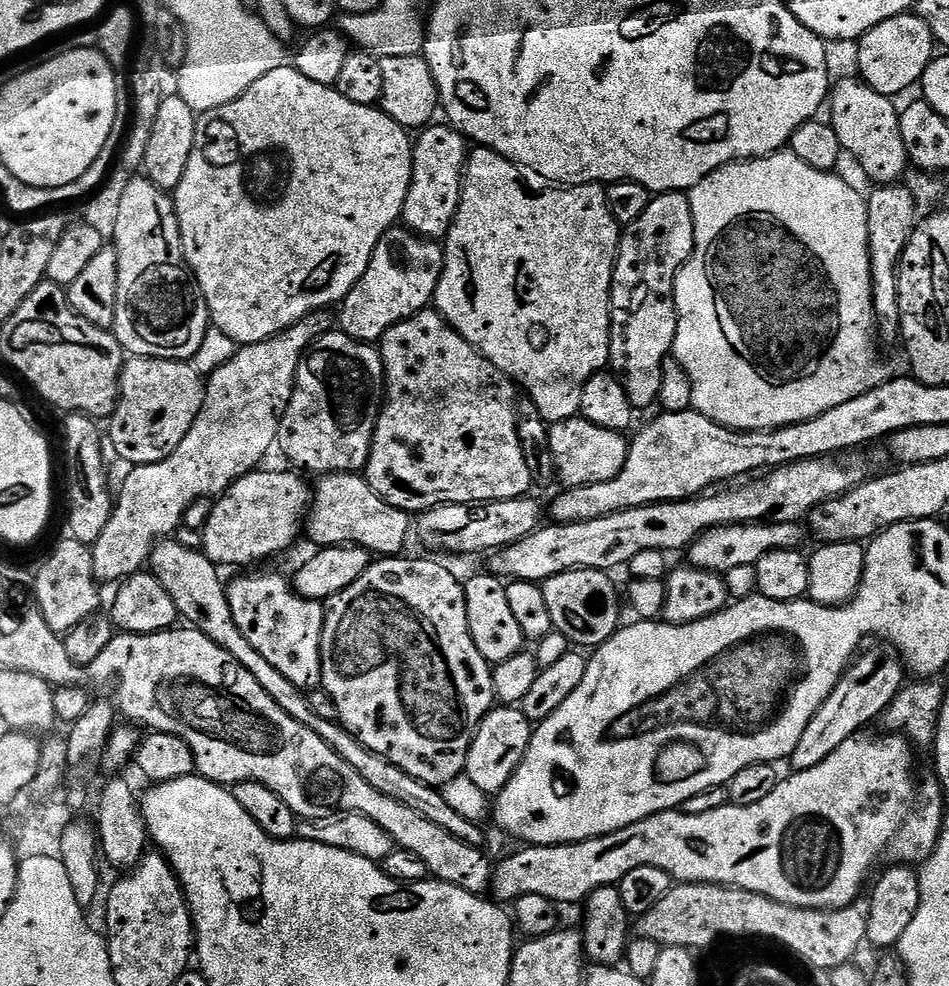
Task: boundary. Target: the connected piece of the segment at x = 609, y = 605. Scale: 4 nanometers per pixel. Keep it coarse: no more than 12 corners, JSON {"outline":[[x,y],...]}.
{"outline":[[607,571],[543,581],[553,629],[577,649],[621,627],[622,596]]}

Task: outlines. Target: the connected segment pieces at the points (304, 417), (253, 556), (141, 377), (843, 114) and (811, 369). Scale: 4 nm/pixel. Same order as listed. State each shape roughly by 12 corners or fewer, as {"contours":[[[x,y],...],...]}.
{"contours":[[[339,330],[300,362],[278,448],[363,473],[384,399],[379,351]],[[253,470],[213,503],[202,551],[252,564],[299,536],[310,488]],[[125,359],[110,417],[128,466],[174,454],[202,410],[191,363]],[[859,78],[831,85],[840,147],[873,185],[909,171],[901,109]],[[790,150],[688,192],[672,352],[767,432],[885,383],[866,200]]]}

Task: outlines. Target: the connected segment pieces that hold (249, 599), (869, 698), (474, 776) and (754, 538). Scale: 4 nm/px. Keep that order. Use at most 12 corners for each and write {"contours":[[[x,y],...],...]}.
{"contours":[[[276,572],[228,580],[246,642],[321,687],[325,605]],[[887,647],[861,651],[810,718],[791,767],[830,758],[905,687]],[[516,706],[484,717],[466,758],[480,791],[500,792],[532,741]],[[799,523],[728,524],[688,545],[687,563],[726,573],[799,549]]]}

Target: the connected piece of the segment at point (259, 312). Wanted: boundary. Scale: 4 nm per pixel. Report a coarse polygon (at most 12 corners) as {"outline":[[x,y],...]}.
{"outline":[[295,66],[196,121],[174,201],[237,346],[343,304],[414,140]]}

